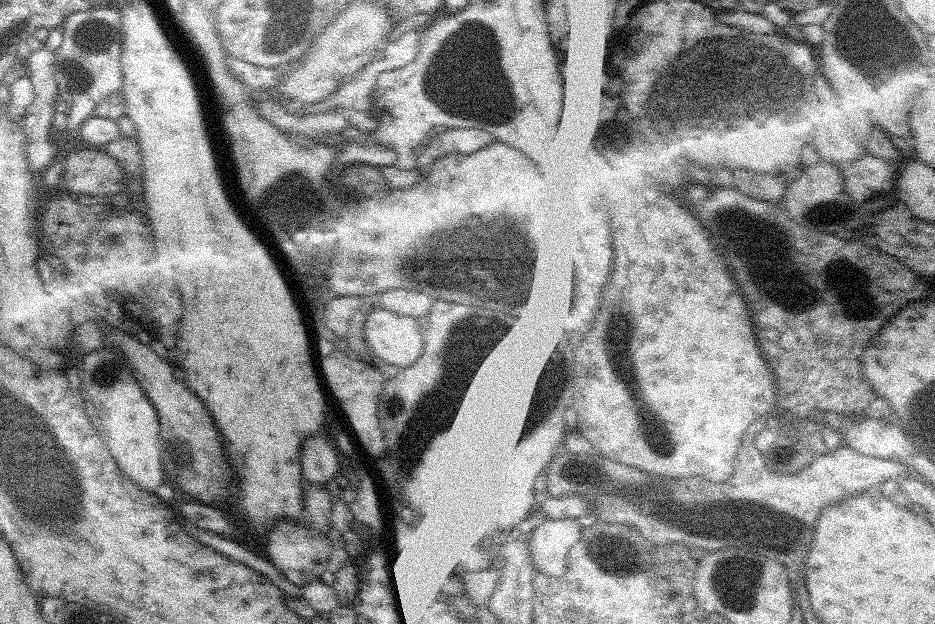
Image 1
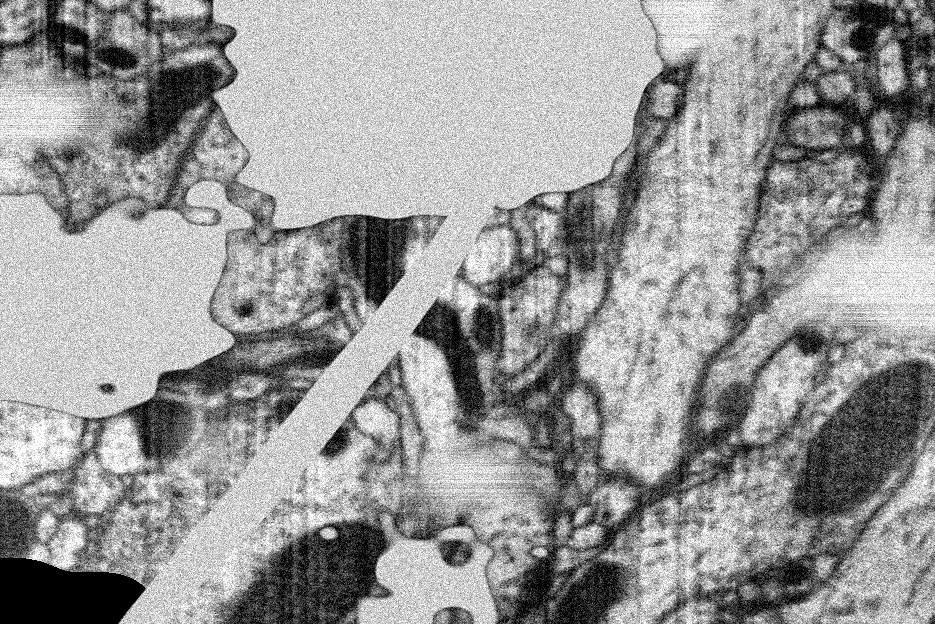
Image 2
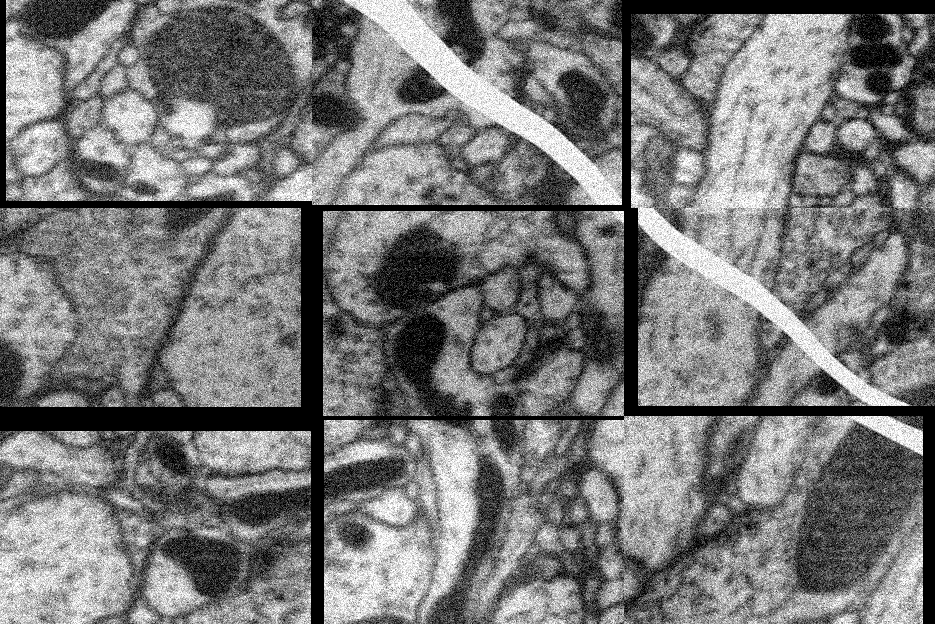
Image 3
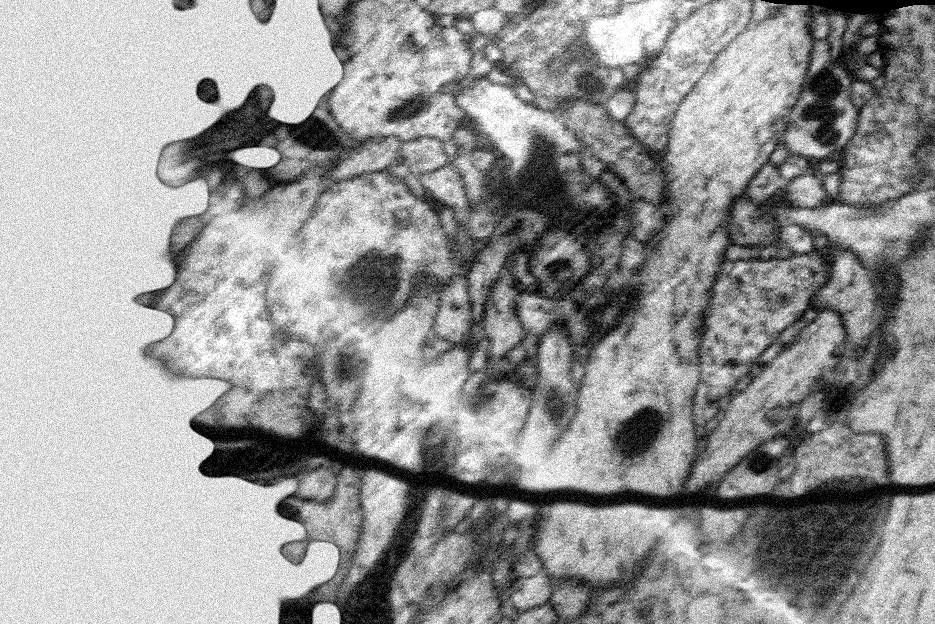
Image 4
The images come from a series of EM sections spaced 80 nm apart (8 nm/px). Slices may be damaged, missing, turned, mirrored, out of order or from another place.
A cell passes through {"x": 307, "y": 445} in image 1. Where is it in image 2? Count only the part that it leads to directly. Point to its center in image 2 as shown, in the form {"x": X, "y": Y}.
{"x": 579, "y": 404}

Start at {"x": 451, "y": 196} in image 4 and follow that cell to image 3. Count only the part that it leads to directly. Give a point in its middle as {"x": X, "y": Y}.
{"x": 488, "y": 146}

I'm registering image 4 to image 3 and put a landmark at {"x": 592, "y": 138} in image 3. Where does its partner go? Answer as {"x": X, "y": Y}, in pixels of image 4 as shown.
{"x": 546, "y": 193}

